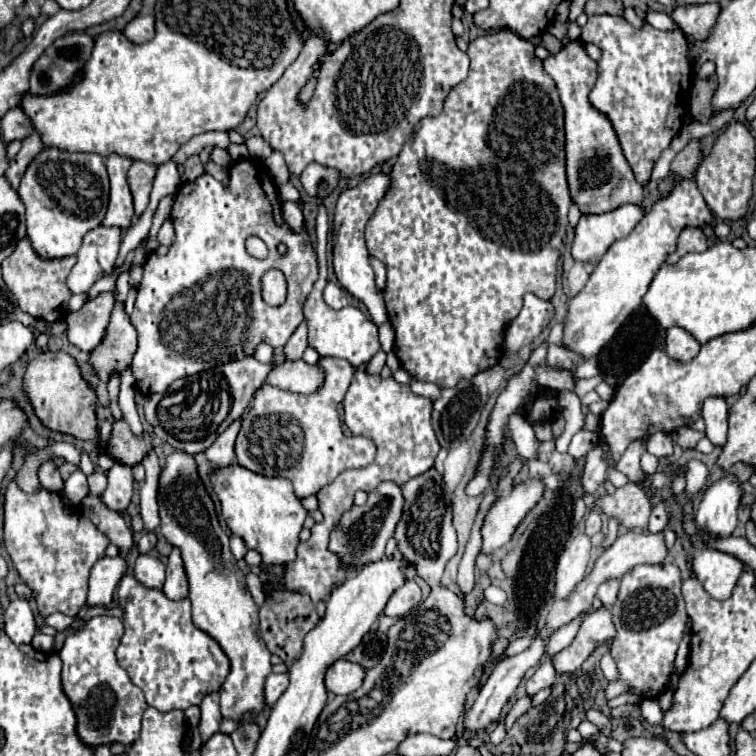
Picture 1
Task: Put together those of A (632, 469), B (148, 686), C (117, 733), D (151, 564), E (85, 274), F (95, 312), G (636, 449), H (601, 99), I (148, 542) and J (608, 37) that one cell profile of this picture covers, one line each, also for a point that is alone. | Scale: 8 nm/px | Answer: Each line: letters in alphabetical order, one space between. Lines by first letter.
A G
B
C
D
E
F
H J
I

